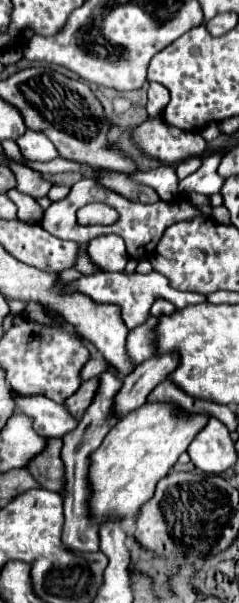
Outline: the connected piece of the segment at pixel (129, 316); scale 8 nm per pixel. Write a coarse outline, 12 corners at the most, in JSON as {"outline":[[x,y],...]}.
{"outline":[[101,271],[79,277],[69,291],[121,307],[127,329],[147,321],[155,299],[177,309],[207,297],[177,291],[151,271]]}

